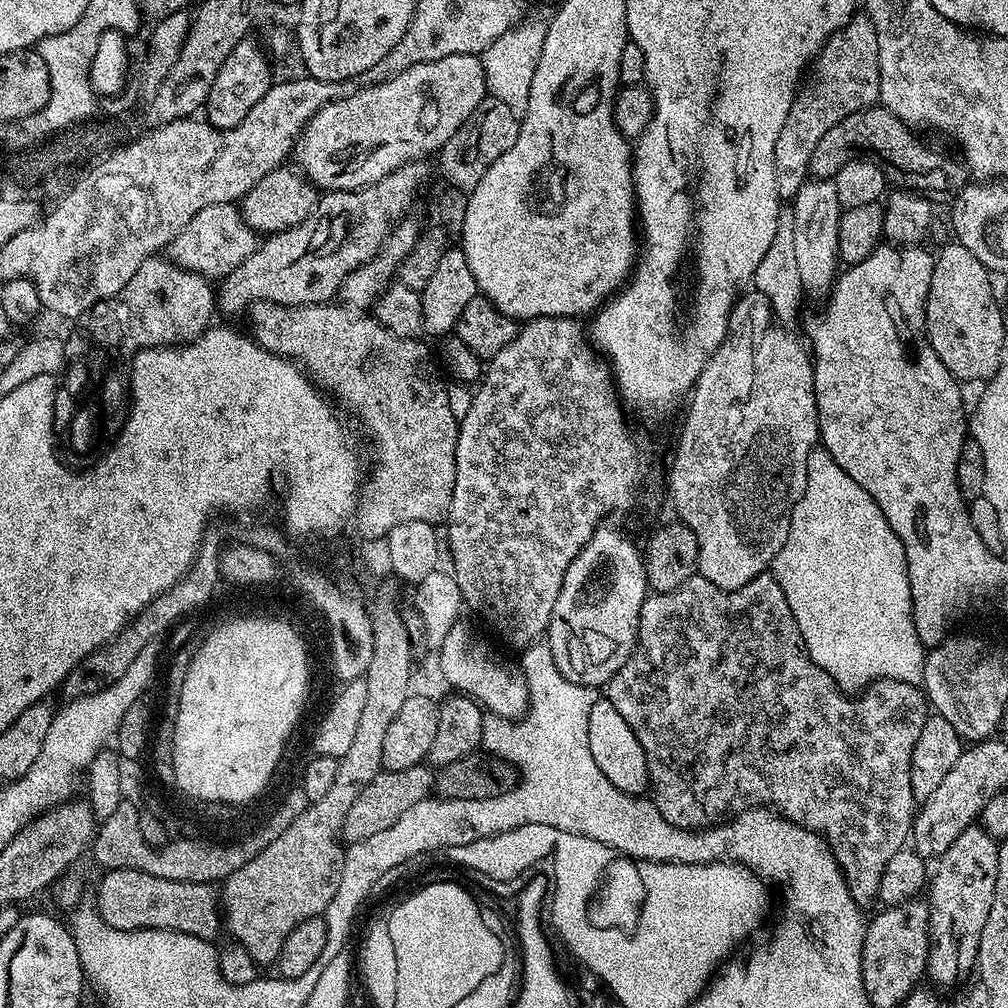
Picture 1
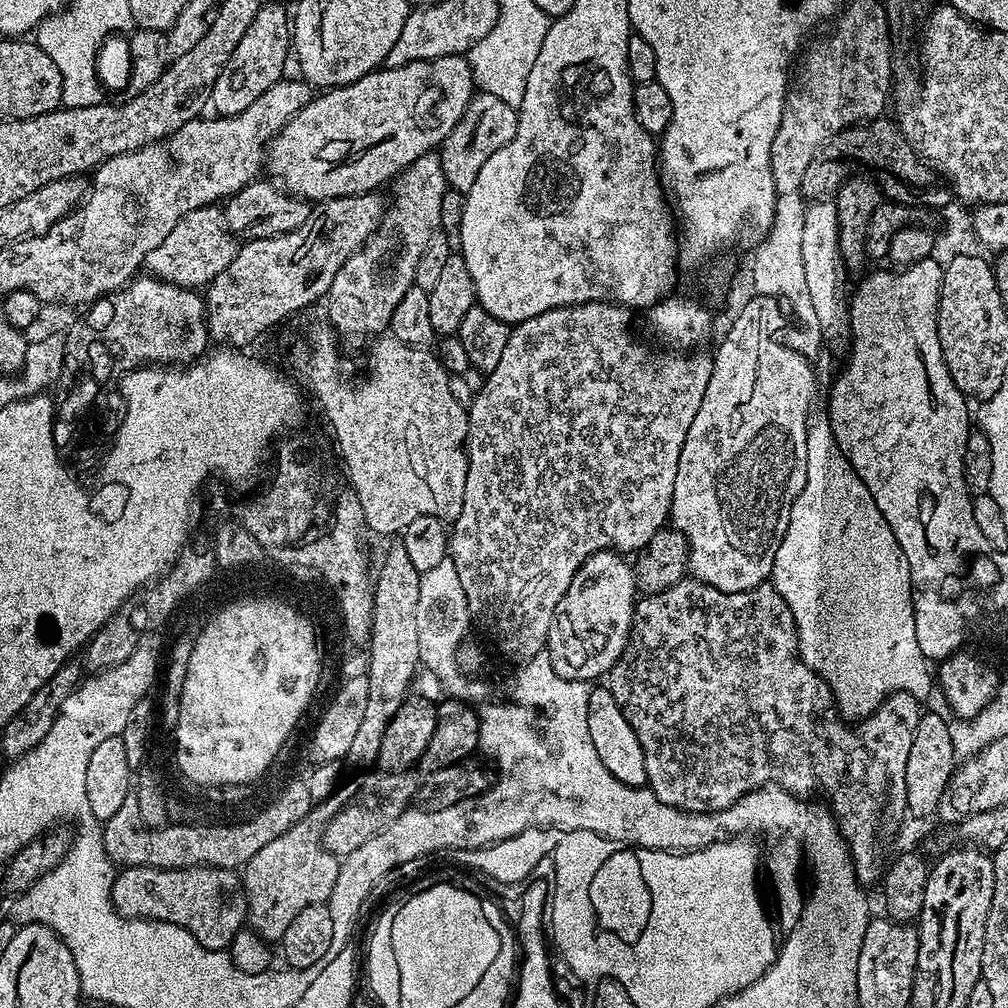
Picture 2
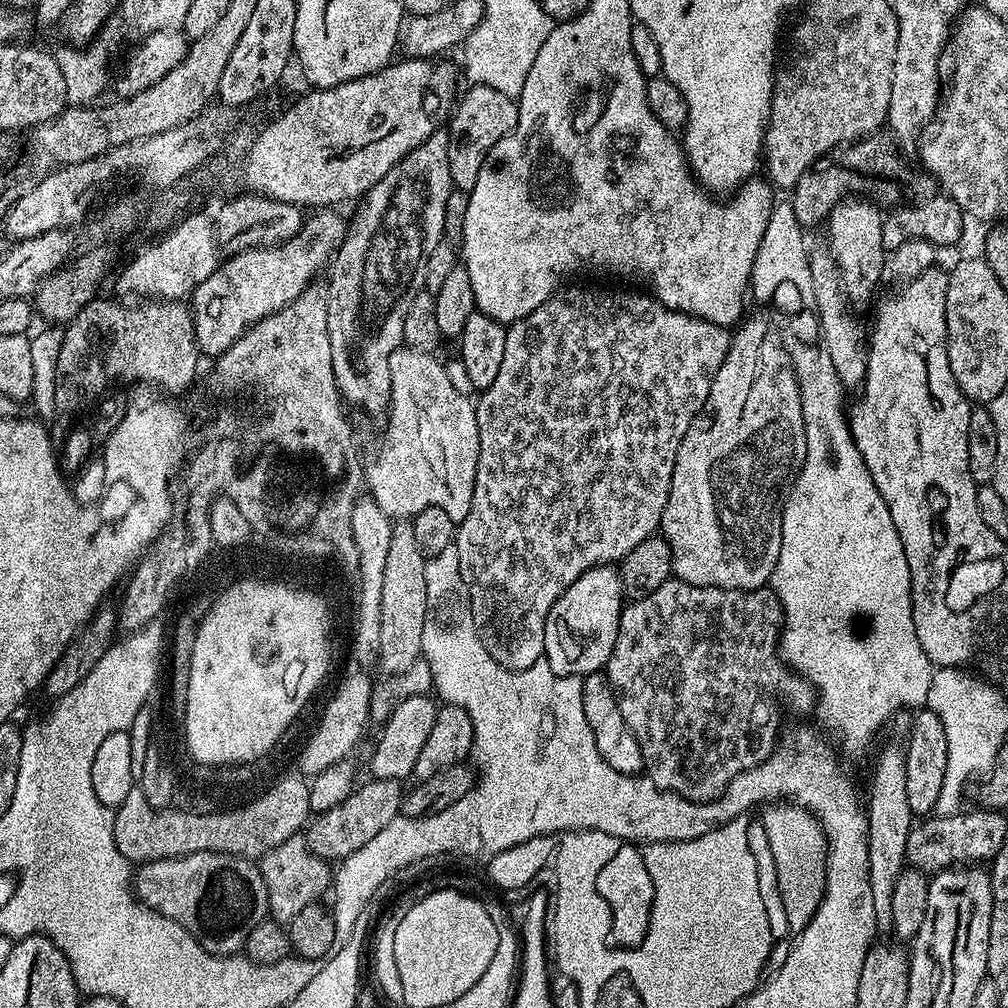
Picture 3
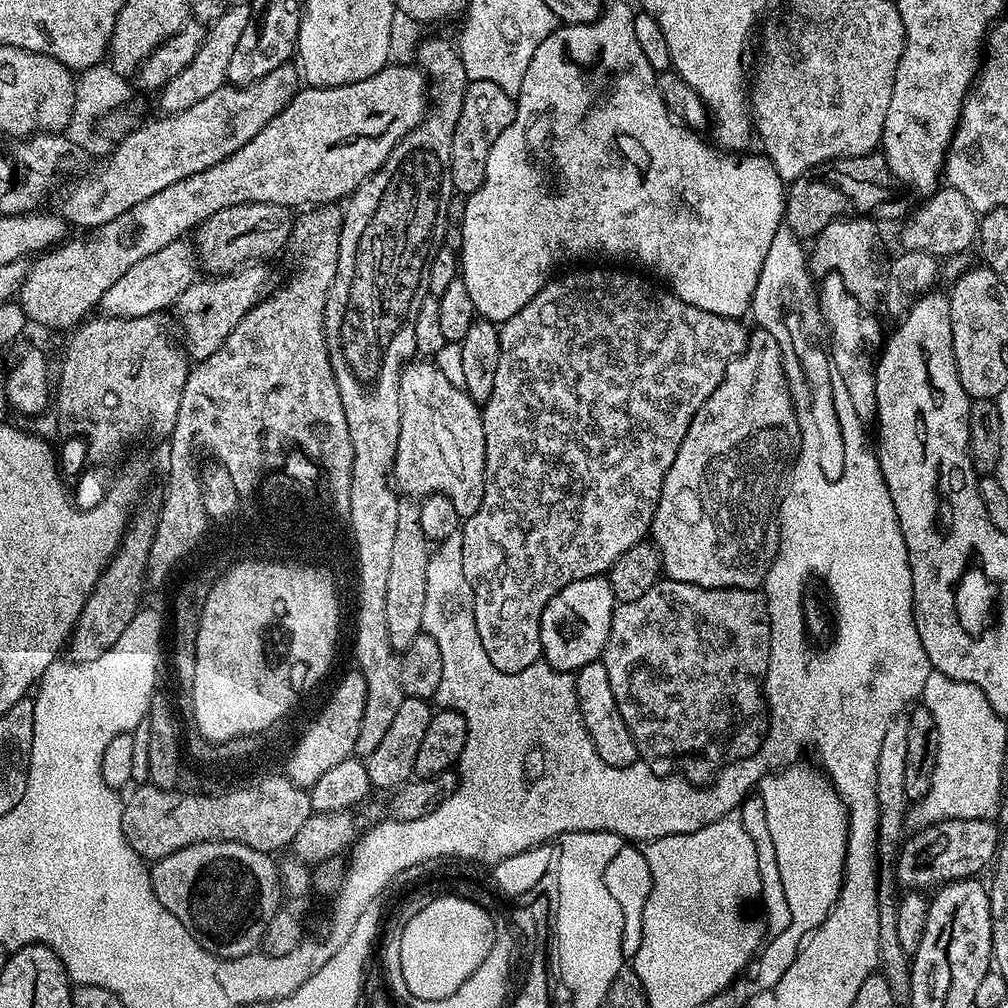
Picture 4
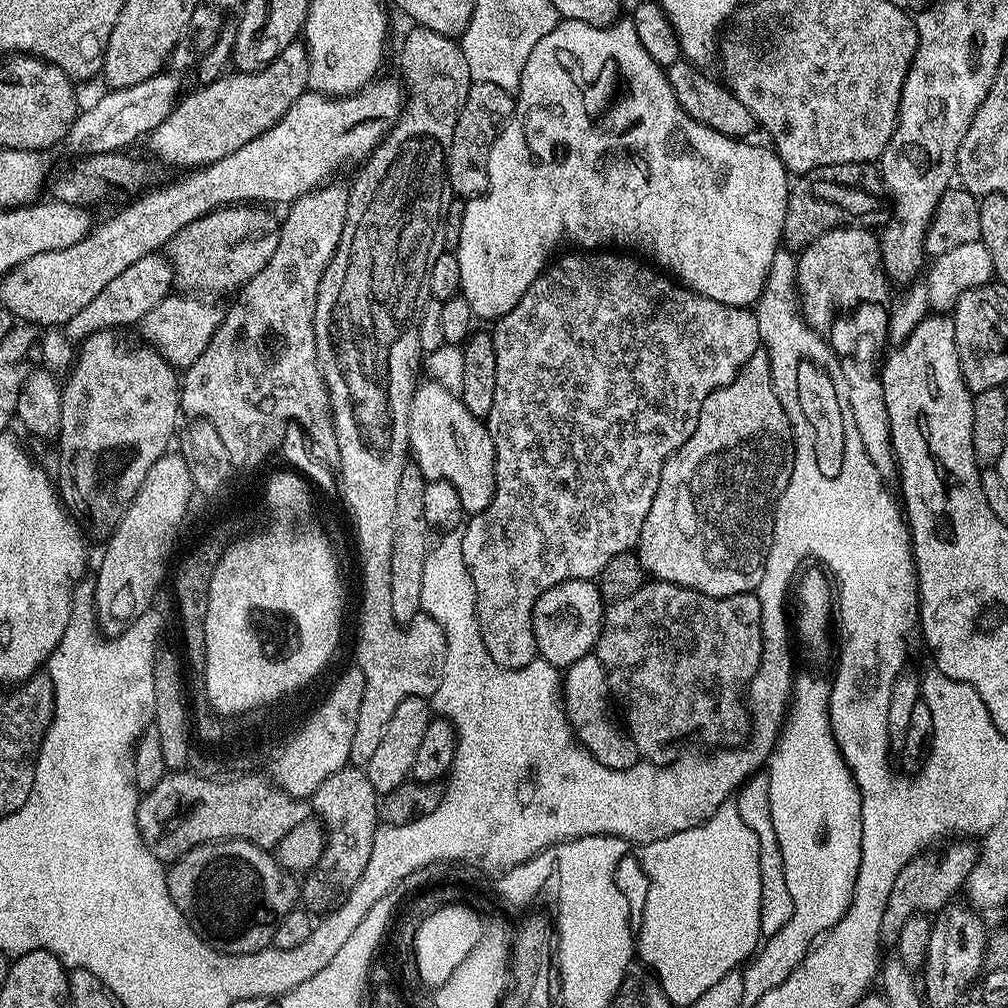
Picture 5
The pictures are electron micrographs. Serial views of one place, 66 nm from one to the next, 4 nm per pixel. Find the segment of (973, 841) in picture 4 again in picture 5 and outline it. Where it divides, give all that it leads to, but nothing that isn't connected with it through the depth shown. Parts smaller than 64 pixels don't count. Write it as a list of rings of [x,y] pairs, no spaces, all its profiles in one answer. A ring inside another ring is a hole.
[[[960,838],[952,843],[944,846],[949,846],[949,848],[944,848],[941,852],[936,852],[937,850],[925,851],[914,857],[906,866],[902,866],[902,870],[890,890],[890,898],[886,902],[882,914],[880,934],[885,941],[894,942],[898,938],[898,934],[902,934],[902,926],[906,926],[906,922],[911,916],[936,914],[947,908],[955,897],[952,895],[959,888],[961,891],[967,885],[968,876],[974,870],[978,859],[977,845],[968,838]]]

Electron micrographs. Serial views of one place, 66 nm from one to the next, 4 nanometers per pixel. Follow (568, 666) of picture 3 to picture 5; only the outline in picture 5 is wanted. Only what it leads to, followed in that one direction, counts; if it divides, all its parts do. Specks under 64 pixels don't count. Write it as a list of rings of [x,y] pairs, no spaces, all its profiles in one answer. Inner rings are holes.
[[[568,580],[565,584],[546,590],[538,598],[532,615],[534,638],[539,659],[566,670],[578,658],[595,649],[604,625],[606,601],[599,587],[591,580]]]

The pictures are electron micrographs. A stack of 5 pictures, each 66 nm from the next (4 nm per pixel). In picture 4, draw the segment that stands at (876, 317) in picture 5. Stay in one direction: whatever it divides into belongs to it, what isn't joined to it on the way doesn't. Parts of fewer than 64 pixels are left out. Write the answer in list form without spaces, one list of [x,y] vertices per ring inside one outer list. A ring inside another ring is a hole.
[[[837,272],[823,273],[818,284],[820,319],[826,329],[826,347],[832,354],[834,366],[850,393],[854,414],[861,422],[872,422],[876,418],[876,359],[882,348],[880,324],[863,312],[861,301],[853,298],[846,290],[846,282]]]

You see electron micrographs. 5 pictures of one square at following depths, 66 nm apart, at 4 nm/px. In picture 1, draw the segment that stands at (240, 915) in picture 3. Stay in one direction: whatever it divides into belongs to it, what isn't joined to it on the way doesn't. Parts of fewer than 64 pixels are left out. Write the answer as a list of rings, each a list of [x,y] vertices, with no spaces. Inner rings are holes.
[[[113,868],[105,871],[103,875],[100,885],[96,888],[94,907],[102,922],[106,922],[106,926],[114,930],[157,928],[190,934],[209,942],[215,941],[215,936],[222,932],[222,900],[212,884],[195,884],[189,880],[167,880],[133,868]]]

